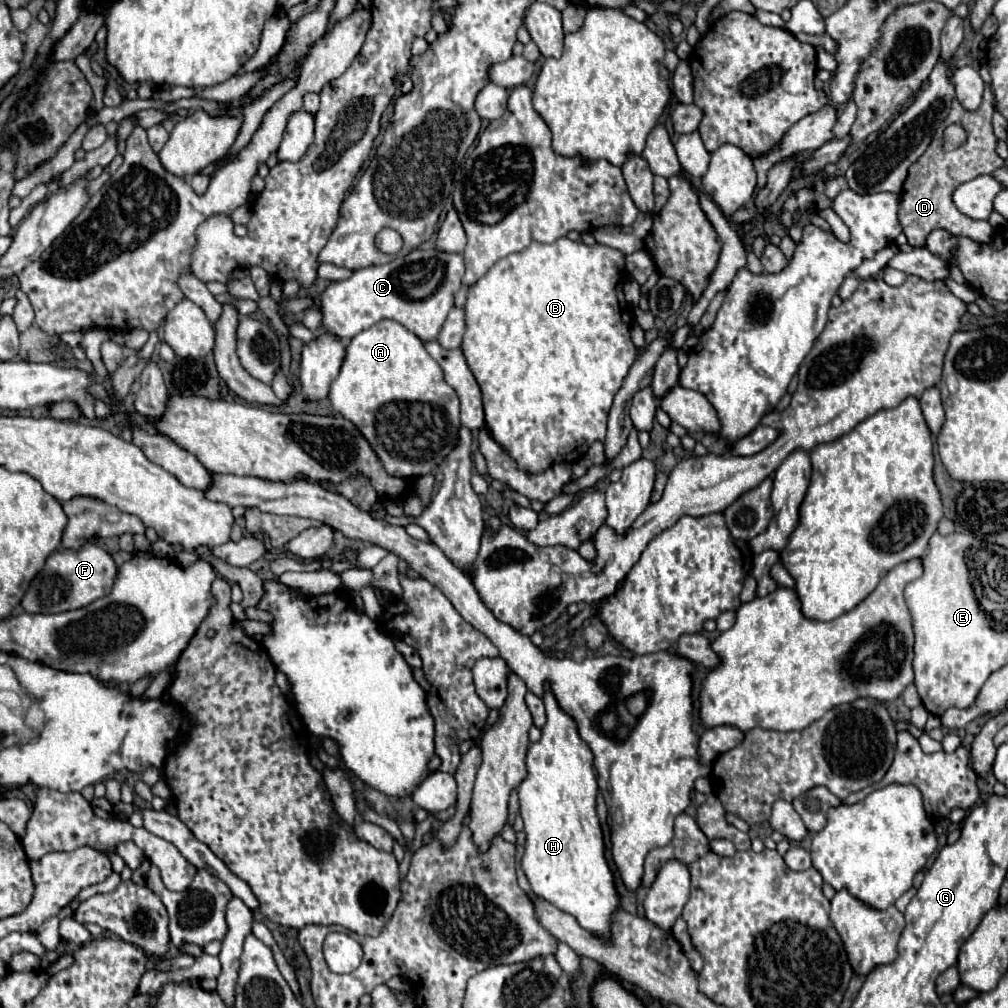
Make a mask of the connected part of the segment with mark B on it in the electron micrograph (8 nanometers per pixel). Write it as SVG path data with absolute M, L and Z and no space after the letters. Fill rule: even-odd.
M559 238L551 244L531 242L523 252L509 254L507 258L499 260L477 284L469 288L467 304L465 304L465 334L463 334L463 356L467 366L471 368L481 392L483 392L483 408L485 408L485 422L491 430L491 436L511 454L519 468L527 472L543 472L555 462L575 462L585 456L593 442L605 442L607 432L607 414L613 404L617 390L621 388L629 368L637 360L637 348L629 338L629 324L631 312L623 298L623 278L625 278L625 254L601 244L585 246L583 242L573 242L569 238Z

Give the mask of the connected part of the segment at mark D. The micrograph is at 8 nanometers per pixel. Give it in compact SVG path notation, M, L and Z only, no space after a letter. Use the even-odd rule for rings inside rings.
M989 86L985 88L981 108L975 112L965 110L957 100L953 100L951 112L945 118L943 126L937 130L927 152L919 158L919 162L915 162L909 168L909 176L907 176L907 180L903 184L903 192L901 192L899 222L903 226L903 234L907 236L907 242L911 246L923 246L927 234L935 228L943 228L955 236L967 236L977 242L989 242L993 238L993 228L989 222L983 222L983 220L973 222L973 218L965 218L965 214L961 214L961 210L957 210L957 206L953 206L953 190L957 190L957 186L961 186L963 182L973 180L981 174L991 174L993 170L1005 166L1005 160L997 154L997 136L993 134L993 126L991 126L991 116L993 116L991 102L993 102L993 92ZM951 124L963 126L963 130L967 132L967 140L953 152L945 152L943 150L943 132Z

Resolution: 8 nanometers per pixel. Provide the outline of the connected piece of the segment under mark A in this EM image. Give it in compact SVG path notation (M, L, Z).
M381 320L373 324L347 344L347 356L339 376L331 384L329 402L333 410L361 430L389 476L415 480L431 474L441 466L441 458L447 458L449 450L457 446L457 430L461 430L459 398L445 382L441 366L437 366L437 362L427 354L423 342L395 320Z

